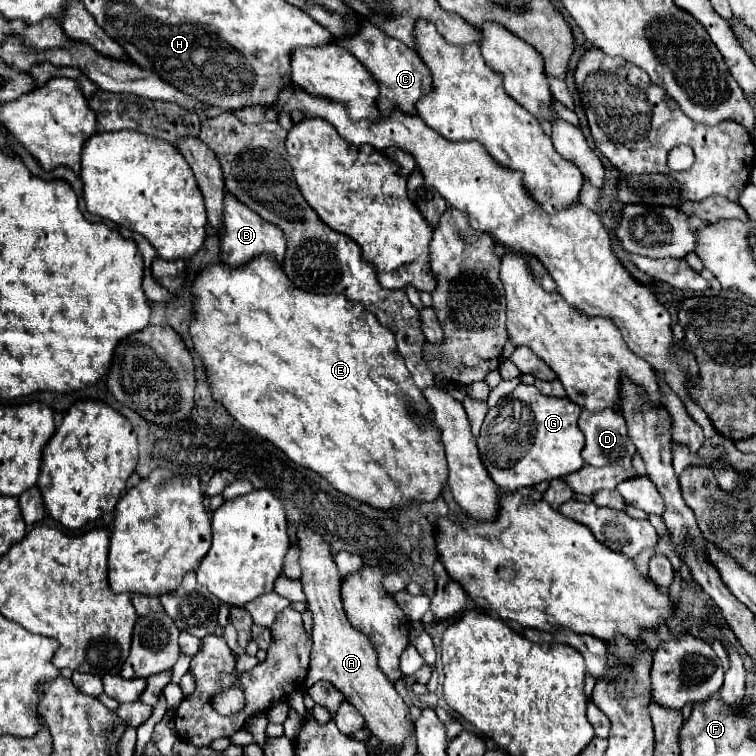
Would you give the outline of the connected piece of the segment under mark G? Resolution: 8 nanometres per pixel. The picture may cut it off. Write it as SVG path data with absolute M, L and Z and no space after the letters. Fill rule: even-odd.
M516 386L514 392L504 396L496 408L488 410L484 424L480 428L478 436L478 448L482 462L486 464L486 470L490 478L498 484L500 490L504 492L514 492L520 488L534 486L544 480L554 480L570 472L578 472L578 468L584 466L584 460L580 456L584 448L584 434L578 428L578 416L582 408L574 404L568 398L550 398L542 396L534 386Z

